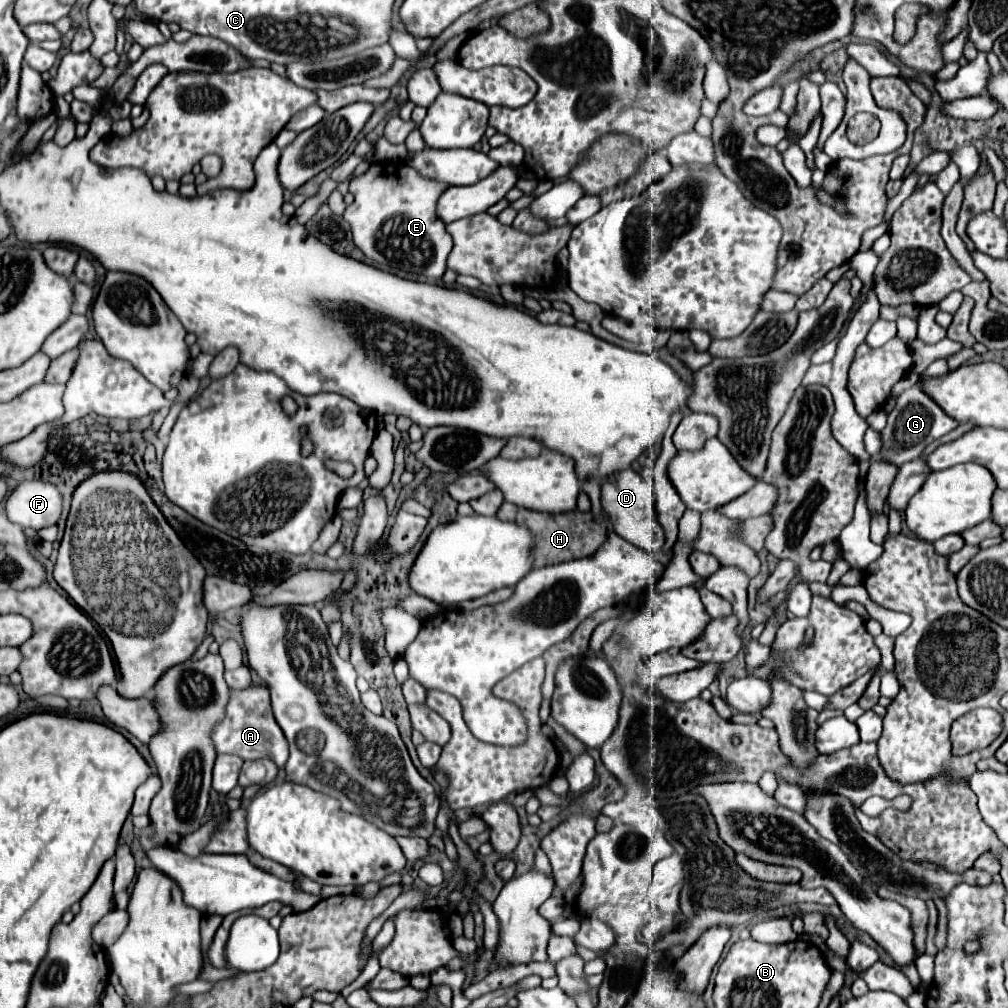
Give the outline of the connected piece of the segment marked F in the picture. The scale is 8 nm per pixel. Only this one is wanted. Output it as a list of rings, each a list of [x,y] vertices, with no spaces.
[[[23,481],[7,497],[7,517],[23,529],[43,529],[55,525],[61,517],[63,497],[57,485],[47,481]]]

